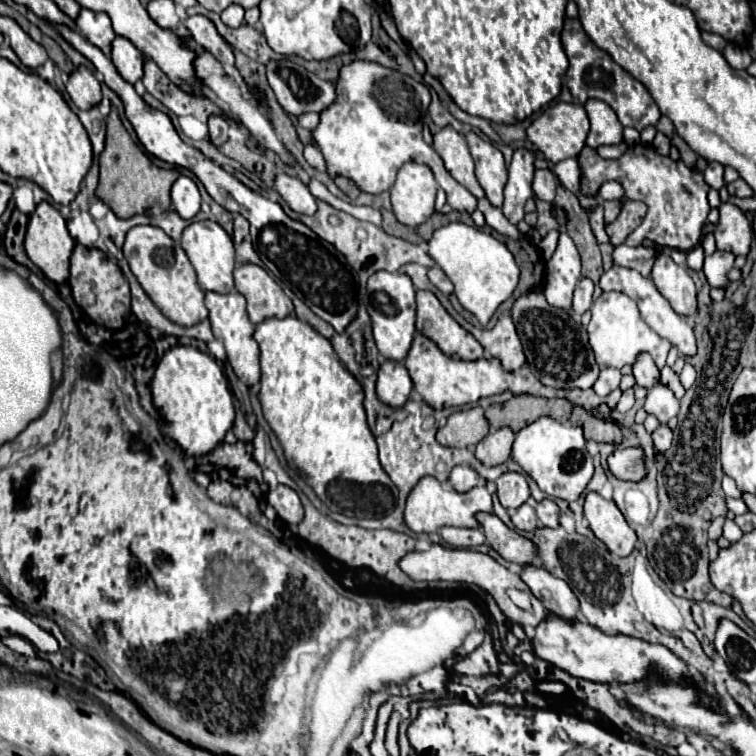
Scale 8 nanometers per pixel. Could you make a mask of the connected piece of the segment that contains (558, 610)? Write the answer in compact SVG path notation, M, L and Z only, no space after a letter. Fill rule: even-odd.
M523 566L521 580L529 586L533 596L541 600L547 612L557 614L567 622L579 620L579 602L567 582L551 576L541 566Z

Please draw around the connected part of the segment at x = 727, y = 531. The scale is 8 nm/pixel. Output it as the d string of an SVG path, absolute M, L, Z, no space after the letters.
M725 520L725 528L723 528L723 536L729 540L729 542L737 542L737 540L741 540L741 536L743 536L743 532L741 532L741 528L733 522L733 520Z

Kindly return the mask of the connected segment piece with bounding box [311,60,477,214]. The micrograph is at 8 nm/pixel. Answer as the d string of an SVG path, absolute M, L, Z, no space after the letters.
M353 60L341 66L337 98L329 108L319 112L319 124L311 132L325 156L329 178L335 180L337 176L345 176L353 180L361 192L381 194L391 190L401 164L423 162L433 170L435 180L445 190L447 204L453 210L471 214L477 208L477 198L451 178L441 156L423 140L421 120L429 102L429 88L397 70L365 60Z

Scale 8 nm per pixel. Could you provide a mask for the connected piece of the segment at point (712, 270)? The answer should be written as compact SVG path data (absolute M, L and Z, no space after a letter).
M717 250L711 256L705 256L703 272L711 288L729 288L727 272L733 268L733 260L735 260L735 254L721 252L721 250Z

